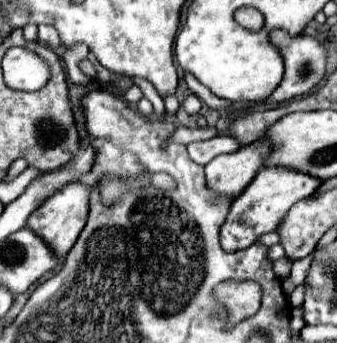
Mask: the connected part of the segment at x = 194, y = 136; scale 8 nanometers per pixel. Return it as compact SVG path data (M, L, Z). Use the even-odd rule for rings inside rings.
M181 126L181 128L177 128L177 130L173 132L171 140L175 140L175 142L181 142L181 144L188 145L191 142L213 138L217 134L217 129L213 126L208 126L207 129L195 129L187 128L187 126Z

